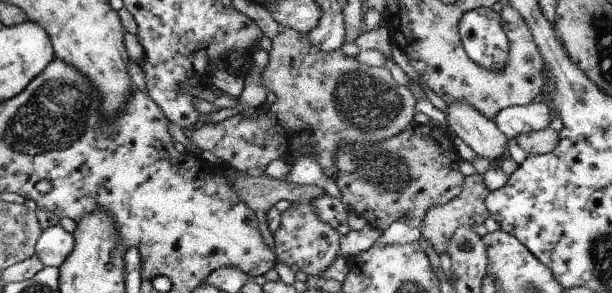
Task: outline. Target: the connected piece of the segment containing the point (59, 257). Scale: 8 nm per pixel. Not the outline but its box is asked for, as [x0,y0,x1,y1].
[34,224,74,267]

